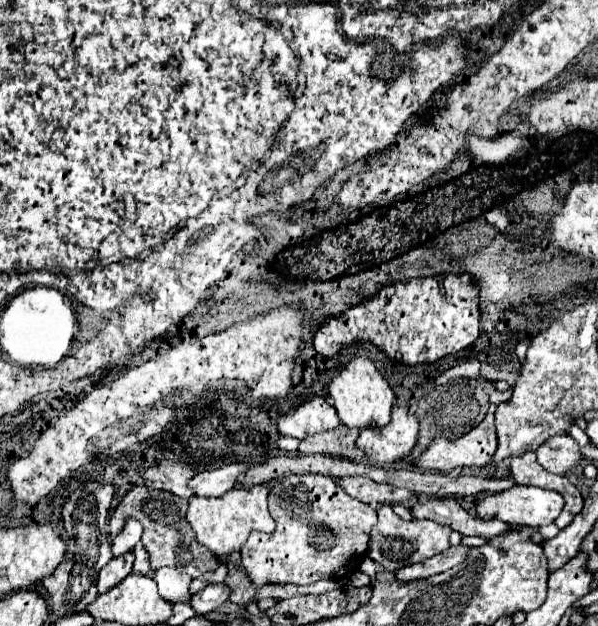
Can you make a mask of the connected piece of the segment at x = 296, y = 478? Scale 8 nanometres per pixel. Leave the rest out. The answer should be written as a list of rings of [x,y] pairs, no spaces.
[[[314,473],[292,475],[286,481],[272,487],[268,495],[268,509],[272,519],[276,521],[276,529],[270,535],[252,533],[240,551],[242,569],[246,571],[246,575],[250,577],[256,589],[268,583],[310,585],[320,579],[334,579],[340,571],[346,571],[346,573],[356,571],[358,565],[364,561],[370,529],[374,527],[374,521],[376,521],[376,511],[370,505],[360,503],[352,499],[350,495],[342,493],[342,489],[334,485],[332,477],[314,475]]]

